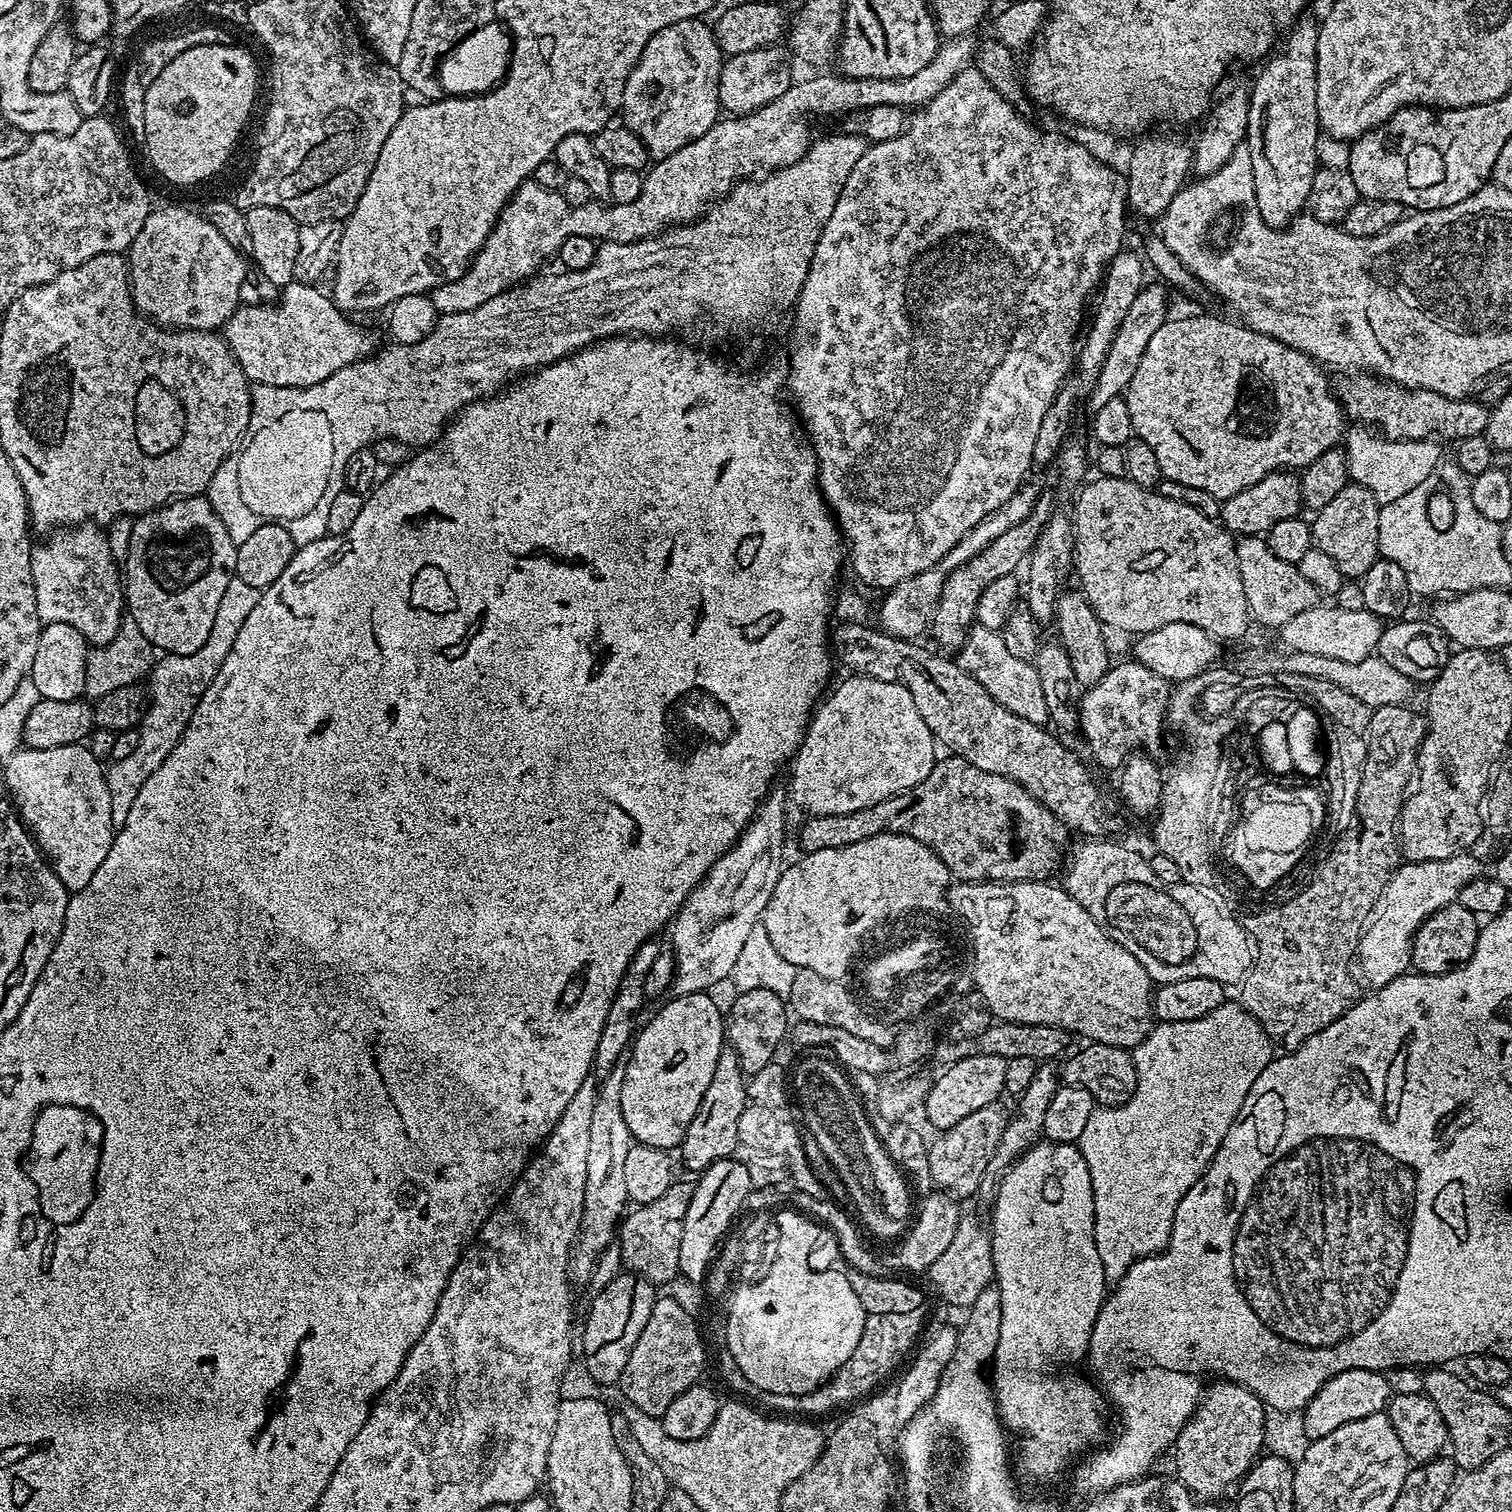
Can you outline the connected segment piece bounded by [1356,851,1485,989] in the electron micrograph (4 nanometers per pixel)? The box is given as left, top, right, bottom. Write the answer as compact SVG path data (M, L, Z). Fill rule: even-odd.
M1465 851L1446 859L1405 861L1397 865L1382 888L1379 910L1365 925L1357 948L1358 970L1369 987L1381 988L1394 978L1405 975L1411 967L1412 939L1422 922L1437 910L1455 903L1470 881L1485 875L1481 860L1473 854Z

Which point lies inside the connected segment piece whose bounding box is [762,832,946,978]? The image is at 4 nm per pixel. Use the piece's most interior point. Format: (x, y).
(822, 902)

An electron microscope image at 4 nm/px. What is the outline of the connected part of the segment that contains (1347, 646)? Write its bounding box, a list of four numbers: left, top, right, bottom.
[1280,604,1386,662]

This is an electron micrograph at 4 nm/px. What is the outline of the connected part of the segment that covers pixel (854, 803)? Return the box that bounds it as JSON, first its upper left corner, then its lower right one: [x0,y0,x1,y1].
[790,674,938,816]

